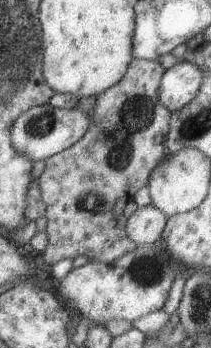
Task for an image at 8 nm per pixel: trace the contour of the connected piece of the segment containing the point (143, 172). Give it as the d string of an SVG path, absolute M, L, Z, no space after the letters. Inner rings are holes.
M133 58L126 69L126 72L122 75L122 78L110 88L107 88L104 92L97 94L95 96L94 106L90 112L86 114L89 115L89 123L87 124L87 129L84 134L74 143L71 144L67 149L61 150L58 154L48 157L45 161L45 167L42 174L37 178L41 199L44 203L44 216L47 218L47 223L45 227L45 235L47 236L47 245L44 250L41 251L42 265L51 267L56 264L58 260L64 258L76 258L76 256L86 256L88 261L105 262L110 263L125 255L127 252L134 250L137 245L134 244L128 237L125 231L125 224L127 219L122 213L122 208L128 200L132 200L134 192L142 186L147 186L147 178L150 174L151 168L156 166L156 163L165 155L167 150L165 149L165 138L169 129L169 118L170 111L159 101L158 96L158 85L160 82L160 77L165 70L158 63L157 60L149 61L146 59Z

